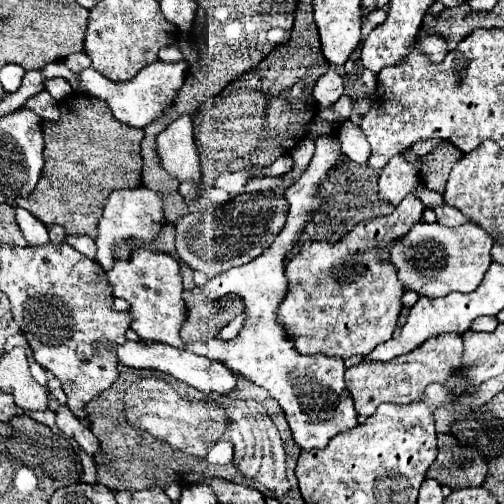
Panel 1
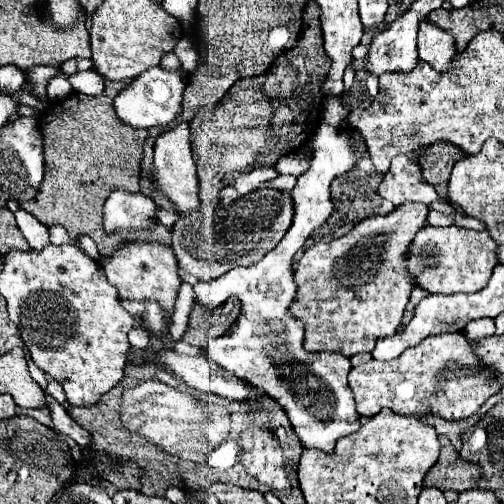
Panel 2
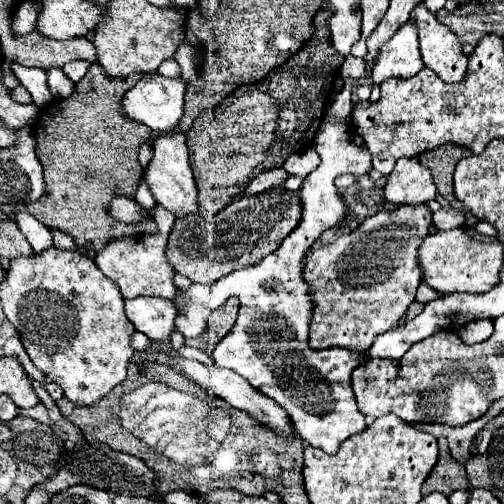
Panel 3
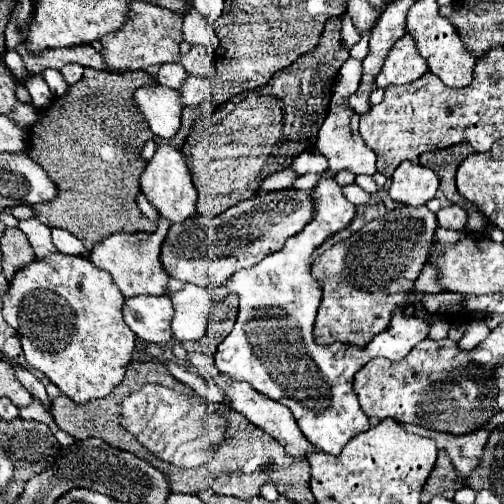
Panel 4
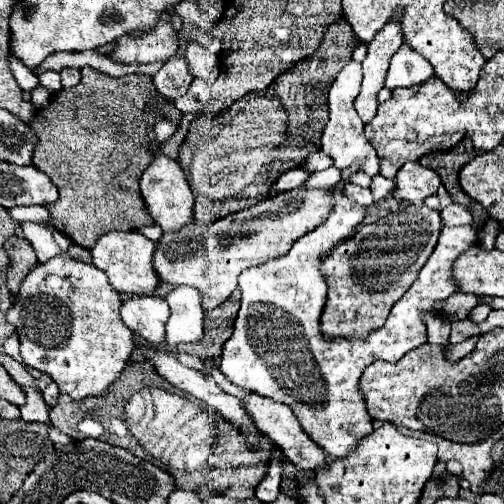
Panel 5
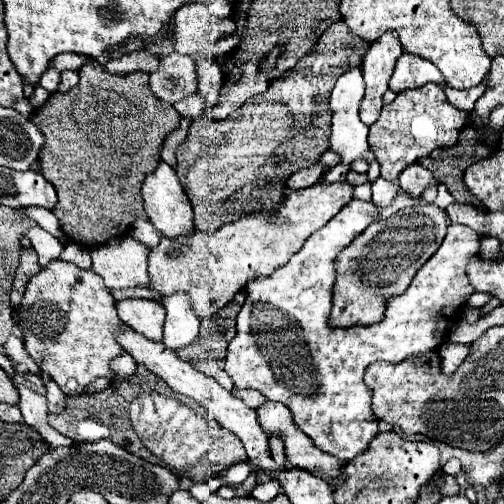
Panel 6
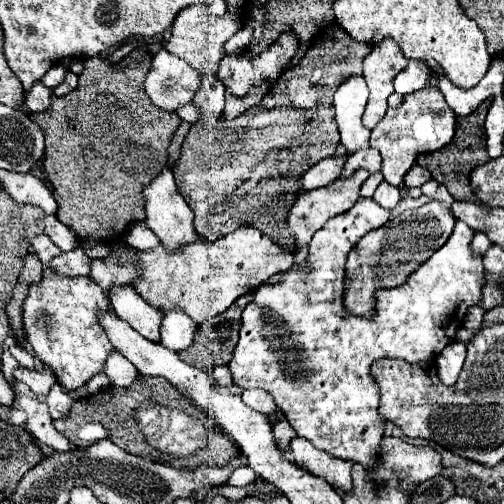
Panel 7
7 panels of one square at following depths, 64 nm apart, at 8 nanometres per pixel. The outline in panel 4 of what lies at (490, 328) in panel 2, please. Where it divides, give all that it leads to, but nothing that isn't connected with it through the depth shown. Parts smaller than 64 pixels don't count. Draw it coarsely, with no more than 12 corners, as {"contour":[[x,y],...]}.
{"contour":[[470,320],[458,346],[472,350],[484,342],[490,328],[484,320]]}

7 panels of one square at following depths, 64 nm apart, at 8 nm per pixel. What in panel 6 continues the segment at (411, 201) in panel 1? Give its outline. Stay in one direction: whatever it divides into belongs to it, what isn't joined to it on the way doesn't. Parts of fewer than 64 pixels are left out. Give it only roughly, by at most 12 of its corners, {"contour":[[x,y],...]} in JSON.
{"contour":[[436,204],[370,224],[334,260],[328,324],[382,322],[436,252]]}

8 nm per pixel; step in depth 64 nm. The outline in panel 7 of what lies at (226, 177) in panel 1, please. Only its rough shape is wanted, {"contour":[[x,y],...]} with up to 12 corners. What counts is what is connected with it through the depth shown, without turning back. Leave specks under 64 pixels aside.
{"contour":[[346,156],[324,158],[298,176],[302,190],[338,178]]}

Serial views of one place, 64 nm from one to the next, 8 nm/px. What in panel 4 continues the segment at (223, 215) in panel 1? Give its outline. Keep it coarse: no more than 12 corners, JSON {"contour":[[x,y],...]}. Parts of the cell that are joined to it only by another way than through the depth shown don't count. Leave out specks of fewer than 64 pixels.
{"contour":[[310,192],[172,224],[162,264],[214,288],[312,220]]}

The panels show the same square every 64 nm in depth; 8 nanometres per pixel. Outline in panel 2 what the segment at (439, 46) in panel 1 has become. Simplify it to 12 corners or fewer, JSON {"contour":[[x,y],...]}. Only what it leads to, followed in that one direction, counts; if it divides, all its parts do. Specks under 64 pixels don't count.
{"contour":[[420,22],[418,54],[434,70],[448,70],[454,40],[442,28]]}

